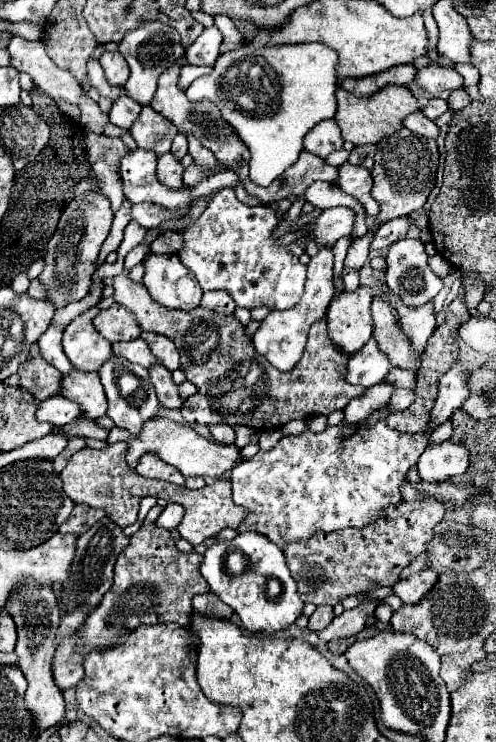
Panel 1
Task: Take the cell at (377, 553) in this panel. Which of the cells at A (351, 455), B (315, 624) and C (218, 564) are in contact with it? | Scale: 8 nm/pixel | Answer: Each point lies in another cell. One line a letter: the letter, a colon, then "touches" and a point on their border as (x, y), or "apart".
A: touches (342, 529)
B: touches (326, 605)
C: touches (292, 577)

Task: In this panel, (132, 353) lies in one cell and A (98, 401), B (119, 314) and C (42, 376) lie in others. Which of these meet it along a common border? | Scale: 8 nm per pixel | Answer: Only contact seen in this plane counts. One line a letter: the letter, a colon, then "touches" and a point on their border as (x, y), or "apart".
A: apart
B: touches (125, 341)
C: apart

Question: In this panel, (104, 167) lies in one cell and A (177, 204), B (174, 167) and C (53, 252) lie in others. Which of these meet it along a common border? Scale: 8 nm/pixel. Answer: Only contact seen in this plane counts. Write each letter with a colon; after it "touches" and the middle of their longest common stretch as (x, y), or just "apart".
A: touches (119, 173)
B: apart
C: touches (109, 201)

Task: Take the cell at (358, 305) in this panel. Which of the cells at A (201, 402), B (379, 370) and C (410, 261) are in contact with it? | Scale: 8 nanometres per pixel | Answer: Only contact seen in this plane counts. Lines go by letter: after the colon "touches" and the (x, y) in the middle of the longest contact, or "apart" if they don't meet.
A: touches (332, 341)
B: touches (360, 350)
C: apart

